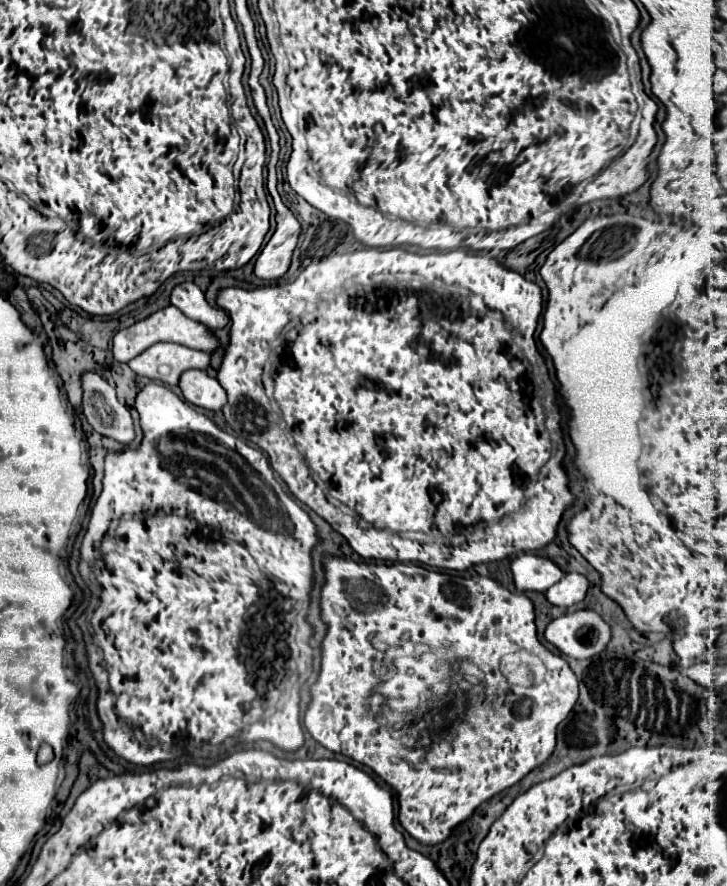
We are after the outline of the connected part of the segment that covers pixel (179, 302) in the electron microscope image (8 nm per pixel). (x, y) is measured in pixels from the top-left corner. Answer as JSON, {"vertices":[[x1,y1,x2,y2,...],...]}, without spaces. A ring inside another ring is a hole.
{"vertices":[[193,282,177,284,171,292,171,304,177,306,181,312,185,312,189,318,193,318,213,330,221,330,229,322,225,310,211,306,205,300,205,294,199,290,199,286,195,286]]}

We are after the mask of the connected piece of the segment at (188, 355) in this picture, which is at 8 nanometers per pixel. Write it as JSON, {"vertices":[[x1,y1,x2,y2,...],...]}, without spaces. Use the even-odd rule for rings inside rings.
{"vertices":[[159,342,157,346,151,346,149,350,145,350,145,354,129,362,131,370,135,370,139,376,147,376,151,380,159,380,169,386,177,386,185,370,193,370,193,368,207,370,209,364,211,364,209,354,167,342]]}

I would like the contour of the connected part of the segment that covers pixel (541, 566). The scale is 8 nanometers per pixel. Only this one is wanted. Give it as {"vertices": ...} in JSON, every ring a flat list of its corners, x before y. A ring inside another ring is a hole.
{"vertices":[[519,554,511,562,513,580,519,590,535,590,535,592,547,592,553,584,561,580,563,570,551,562,549,558,543,558,539,554]]}

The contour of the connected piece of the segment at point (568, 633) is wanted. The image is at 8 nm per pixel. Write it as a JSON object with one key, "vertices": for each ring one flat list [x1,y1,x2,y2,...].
{"vertices":[[585,608,555,618,547,626,545,638,565,656,591,658,607,648,611,626,595,610]]}

